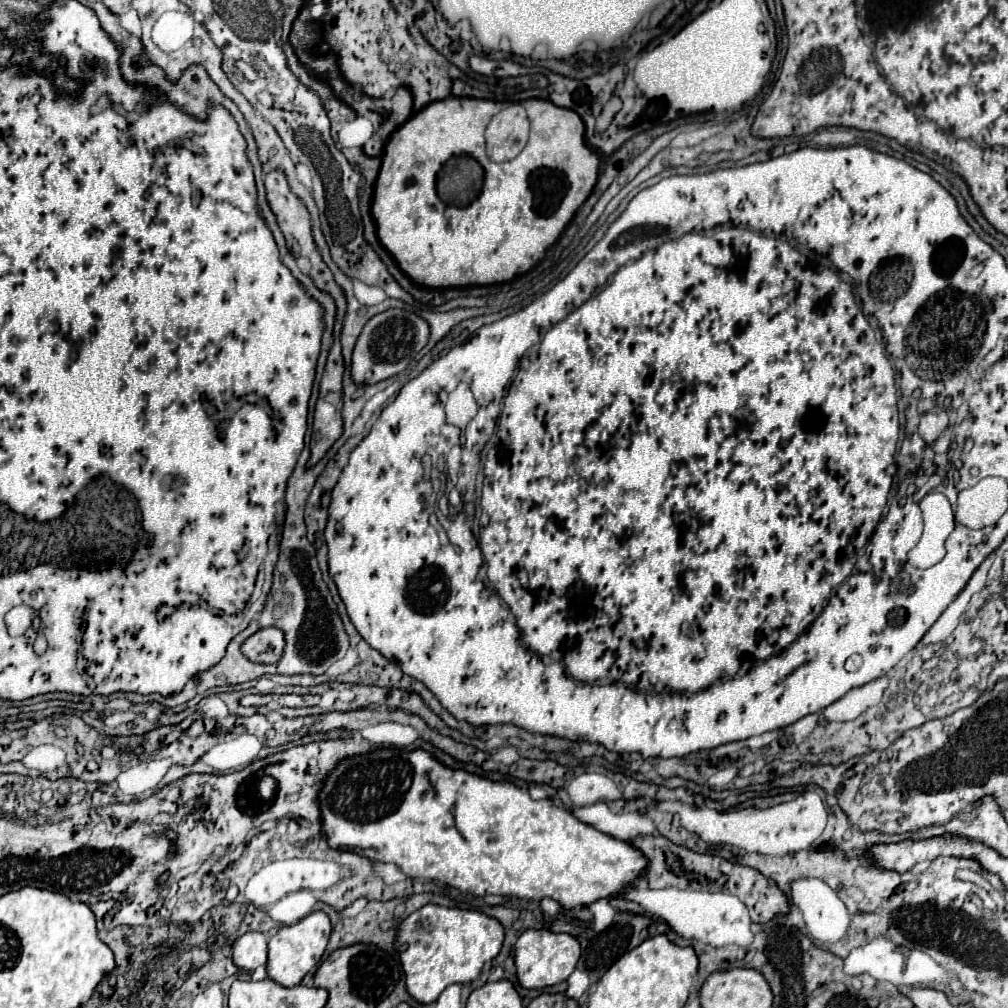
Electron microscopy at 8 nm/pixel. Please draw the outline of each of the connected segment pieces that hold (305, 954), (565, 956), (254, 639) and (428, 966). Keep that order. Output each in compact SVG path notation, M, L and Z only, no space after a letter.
M312 911L298 923L280 927L278 933L270 937L270 943L268 943L268 963L266 963L268 977L284 987L298 985L304 979L304 975L320 963L330 931L332 931L332 923L324 911Z
M528 929L514 945L514 961L518 983L524 989L544 989L570 977L580 959L580 943L568 933L552 933L548 929Z
M276 627L258 629L242 643L242 655L254 663L274 663L284 647L284 633Z
M424 905L400 923L396 951L406 973L406 989L418 1003L432 1003L452 983L474 981L482 965L492 961L504 941L504 927L498 919L472 909Z

